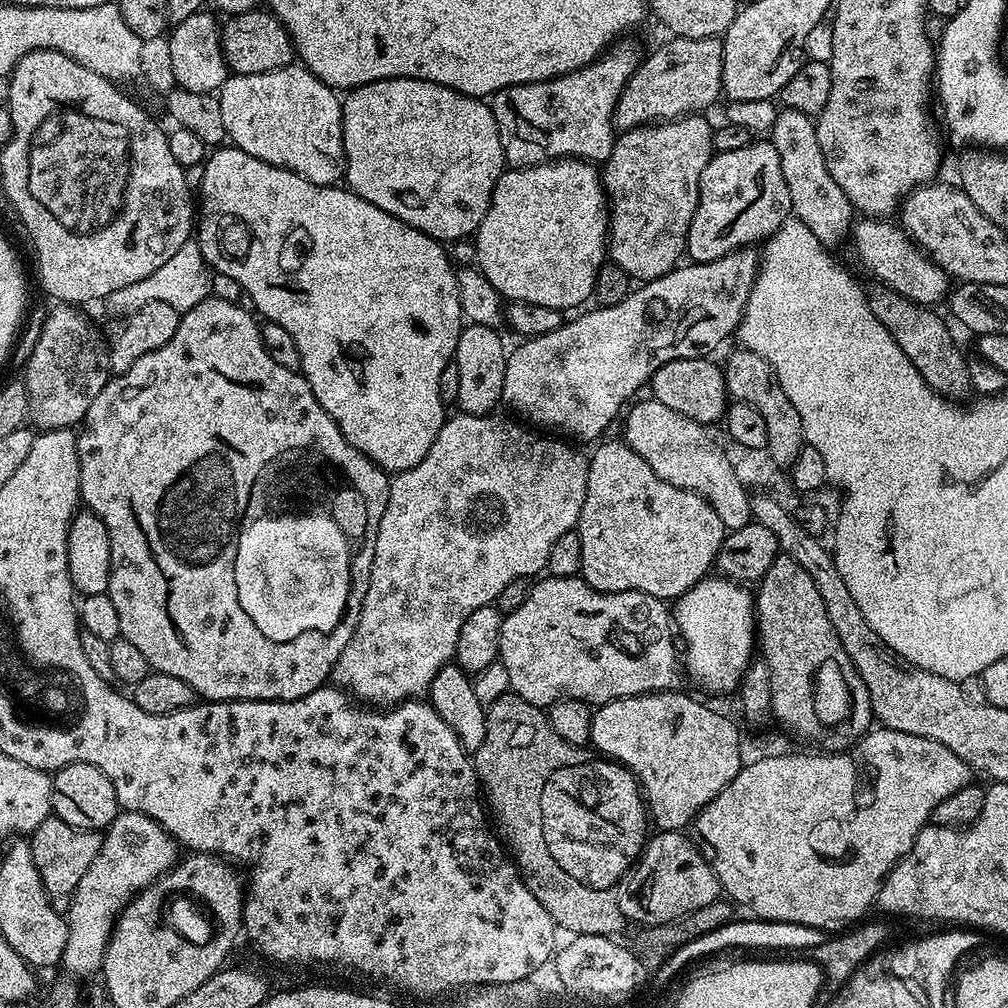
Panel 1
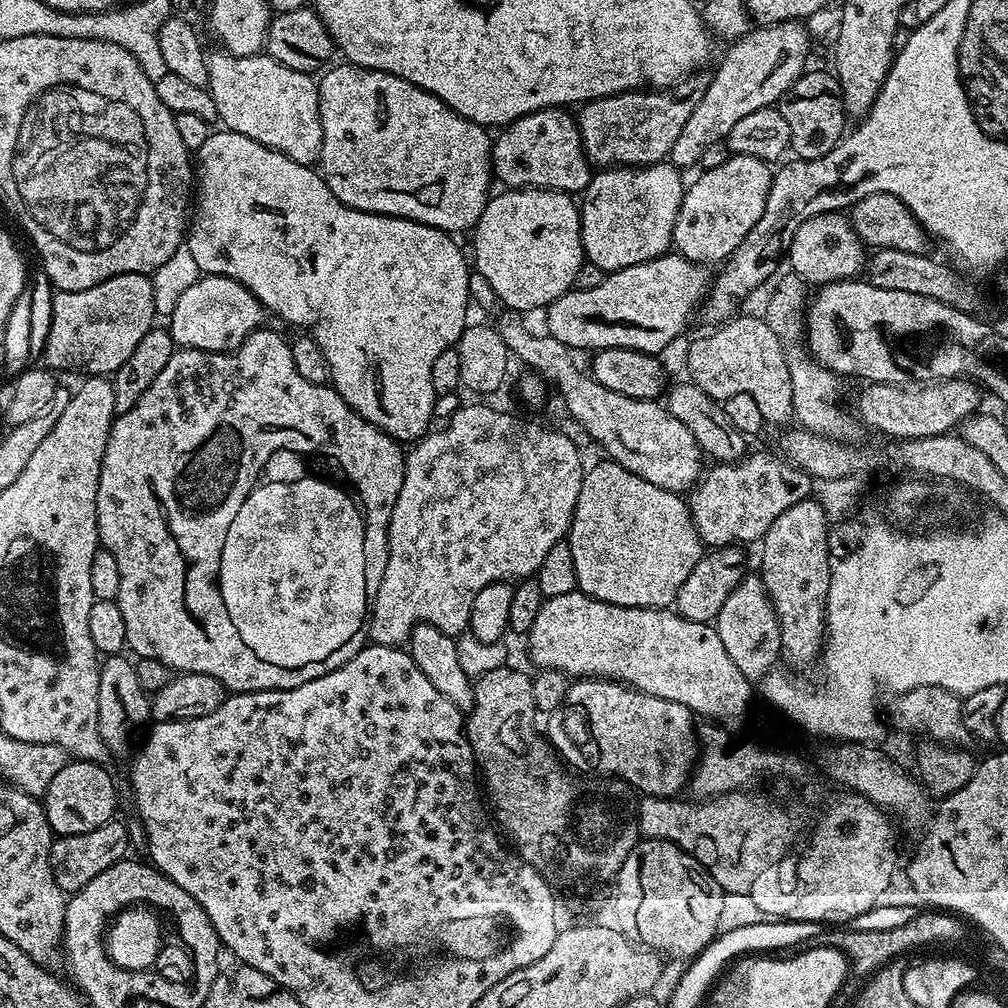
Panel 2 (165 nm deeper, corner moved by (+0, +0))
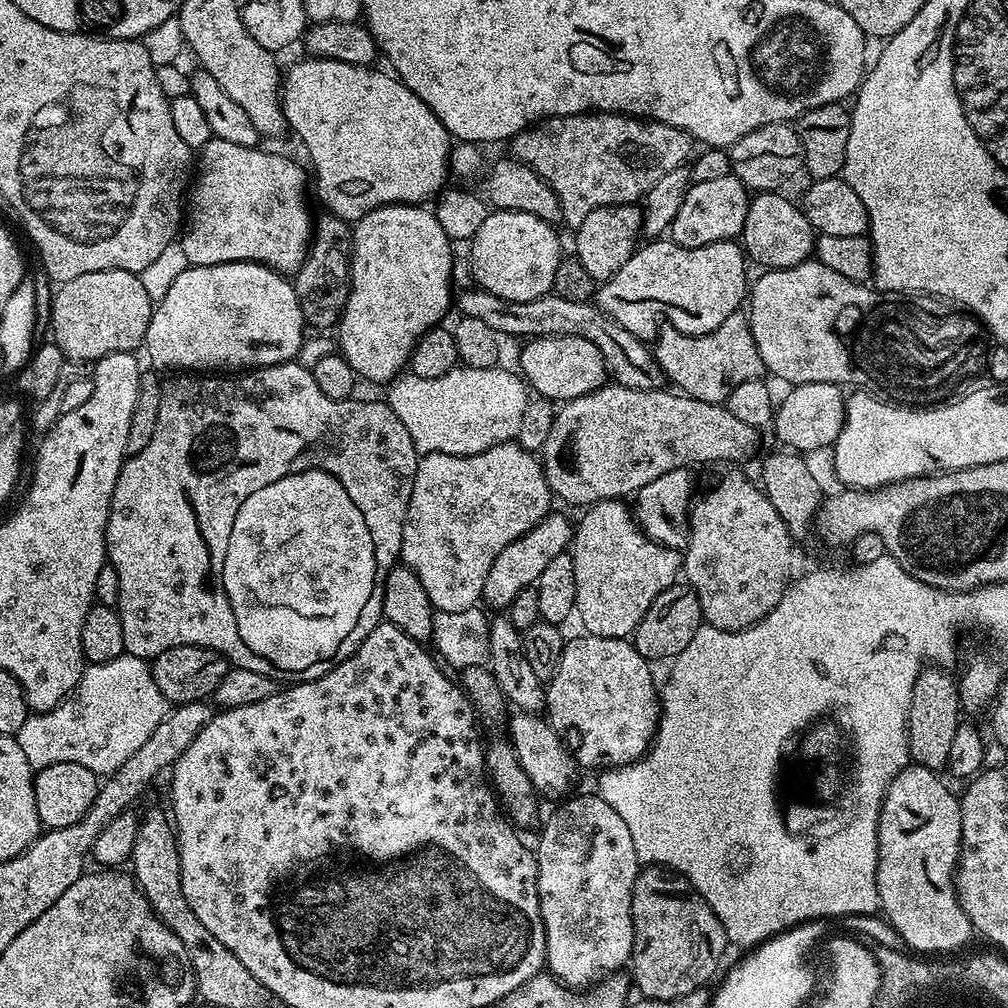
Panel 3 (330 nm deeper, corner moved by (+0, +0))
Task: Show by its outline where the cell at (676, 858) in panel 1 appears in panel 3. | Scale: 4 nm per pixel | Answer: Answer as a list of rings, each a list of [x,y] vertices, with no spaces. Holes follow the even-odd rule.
[[[648,866],[641,871],[640,875],[636,877],[636,885],[632,891],[632,925],[636,933],[634,934],[634,946],[632,947],[632,958],[630,961],[630,968],[636,971],[636,980],[634,976],[634,988],[636,988],[641,997],[646,1000],[677,1000],[686,994],[690,994],[694,990],[705,987],[709,982],[708,979],[716,972],[716,967],[720,964],[720,959],[724,956],[724,947],[729,947],[730,941],[728,935],[724,933],[724,927],[719,918],[714,914],[714,910],[710,908],[707,901],[703,899],[692,888],[691,884],[682,876],[677,876],[659,866]]]

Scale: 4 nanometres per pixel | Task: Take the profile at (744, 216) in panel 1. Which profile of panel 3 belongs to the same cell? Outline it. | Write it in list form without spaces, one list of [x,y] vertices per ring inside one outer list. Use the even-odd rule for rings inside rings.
[[[731,174],[714,182],[692,184],[686,198],[682,198],[682,206],[670,229],[670,238],[678,246],[687,248],[701,248],[719,240],[736,240],[744,230],[749,199],[749,189]]]

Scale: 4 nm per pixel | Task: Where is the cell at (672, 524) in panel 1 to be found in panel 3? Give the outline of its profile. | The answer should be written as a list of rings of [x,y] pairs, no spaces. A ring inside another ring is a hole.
[[[623,499],[618,500],[603,500],[597,504],[591,505],[587,509],[588,512],[581,518],[580,524],[575,525],[572,543],[570,545],[570,555],[574,562],[574,586],[576,587],[576,611],[575,615],[580,616],[580,624],[585,633],[590,636],[601,636],[602,638],[618,638],[619,640],[631,637],[637,626],[642,622],[642,618],[646,614],[646,610],[650,610],[650,602],[654,602],[654,598],[658,598],[658,594],[662,594],[662,590],[666,590],[672,584],[677,583],[678,577],[682,572],[682,556],[675,547],[666,544],[656,544],[648,537],[646,533],[636,523],[636,518],[631,507],[628,508]]]

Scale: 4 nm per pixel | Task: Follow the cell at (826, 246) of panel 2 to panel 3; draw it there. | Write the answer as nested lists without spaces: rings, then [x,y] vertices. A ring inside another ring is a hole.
[[[779,191],[758,192],[748,201],[742,247],[749,261],[757,260],[764,270],[798,266],[813,255],[817,233],[812,231],[803,207],[791,204]]]

